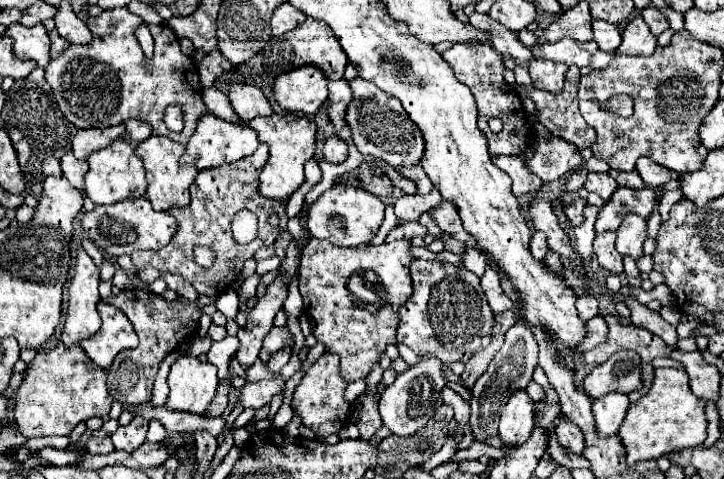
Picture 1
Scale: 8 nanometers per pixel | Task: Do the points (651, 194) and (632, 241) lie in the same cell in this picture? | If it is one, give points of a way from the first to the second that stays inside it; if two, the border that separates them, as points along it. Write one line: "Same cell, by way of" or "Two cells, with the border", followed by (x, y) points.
Two cells, with the border (616, 232), (627, 213), (636, 213), (646, 220)

